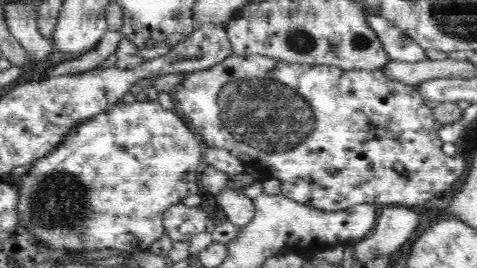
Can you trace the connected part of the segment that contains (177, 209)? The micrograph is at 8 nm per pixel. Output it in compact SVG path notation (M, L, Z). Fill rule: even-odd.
M184 204L170 206L163 215L165 233L176 242L190 241L206 231L209 215L200 208L188 208Z

